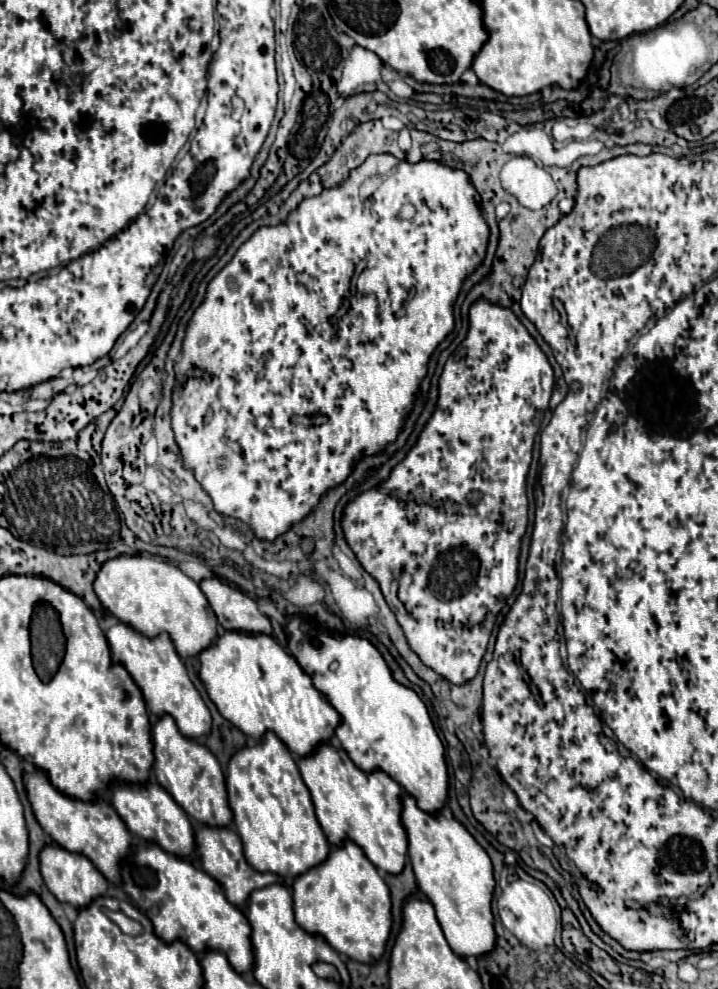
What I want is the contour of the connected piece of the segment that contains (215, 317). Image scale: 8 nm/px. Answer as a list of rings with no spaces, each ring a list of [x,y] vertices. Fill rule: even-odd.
[[[393,154],[369,156],[361,166],[353,168],[341,184],[333,188],[323,188],[323,192],[313,198],[305,198],[295,210],[289,212],[285,222],[277,226],[257,228],[251,238],[237,248],[235,256],[225,264],[225,268],[217,272],[215,278],[207,284],[203,302],[187,322],[185,338],[181,344],[181,360],[175,364],[175,396],[179,396],[181,386],[182,395],[179,396],[179,404],[173,404],[169,412],[171,428],[183,458],[183,466],[193,472],[195,480],[211,496],[215,510],[223,516],[239,518],[241,522],[249,524],[259,540],[273,542],[293,524],[299,524],[305,516],[309,516],[317,508],[325,492],[343,484],[363,456],[373,456],[377,452],[383,452],[387,444],[393,444],[413,408],[419,384],[427,374],[427,362],[433,350],[447,338],[447,334],[455,326],[453,304],[461,292],[465,278],[473,274],[485,260],[487,244],[489,226],[481,210],[481,196],[477,194],[467,172],[445,166],[437,160],[419,160],[417,164],[411,164],[407,160],[395,158]],[[363,182],[367,182],[367,196],[361,194]],[[405,204],[411,204],[415,208],[411,220],[401,214]],[[357,260],[363,268],[359,272],[359,284],[355,284],[353,288],[351,282],[355,276]],[[190,370],[201,370],[201,374],[197,374],[197,378],[187,378]]]

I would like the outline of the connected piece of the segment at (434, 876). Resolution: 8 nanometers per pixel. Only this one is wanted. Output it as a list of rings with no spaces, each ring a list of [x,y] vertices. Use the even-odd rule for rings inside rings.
[[[403,796],[403,826],[409,836],[409,858],[413,864],[413,872],[417,878],[419,892],[433,904],[437,920],[443,928],[443,934],[451,946],[451,950],[461,956],[483,956],[493,952],[495,948],[495,920],[491,912],[491,900],[495,890],[495,878],[493,878],[493,866],[487,856],[487,852],[475,842],[475,838],[459,824],[455,818],[447,820],[443,814],[427,814],[423,812],[413,796]]]

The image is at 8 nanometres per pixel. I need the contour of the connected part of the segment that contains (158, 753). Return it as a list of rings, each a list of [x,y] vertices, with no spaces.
[[[163,716],[153,726],[153,752],[155,752],[155,764],[153,772],[173,800],[197,822],[211,828],[229,826],[233,820],[233,812],[227,802],[227,788],[225,788],[225,776],[217,762],[217,758],[201,744],[197,744],[191,738],[185,738],[171,716]]]

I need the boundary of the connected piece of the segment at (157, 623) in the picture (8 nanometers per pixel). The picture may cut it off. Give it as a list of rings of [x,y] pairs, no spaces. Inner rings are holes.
[[[121,556],[103,564],[95,580],[95,594],[101,604],[123,624],[155,638],[167,632],[181,658],[197,656],[217,640],[217,616],[211,610],[199,584],[171,562],[157,562],[145,556]]]

